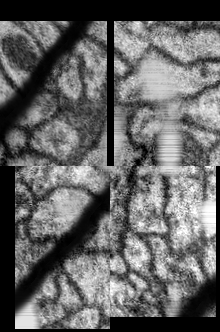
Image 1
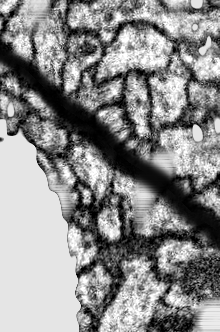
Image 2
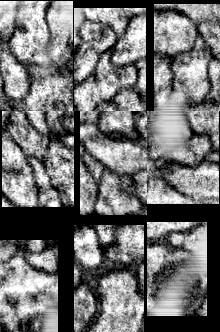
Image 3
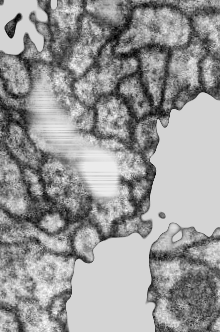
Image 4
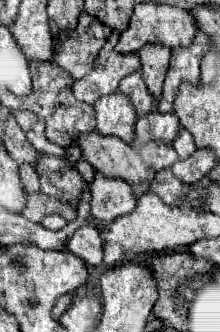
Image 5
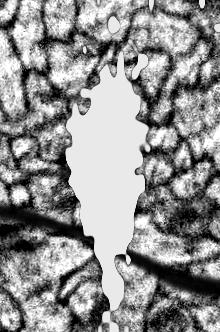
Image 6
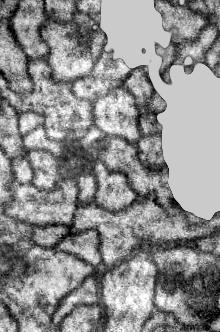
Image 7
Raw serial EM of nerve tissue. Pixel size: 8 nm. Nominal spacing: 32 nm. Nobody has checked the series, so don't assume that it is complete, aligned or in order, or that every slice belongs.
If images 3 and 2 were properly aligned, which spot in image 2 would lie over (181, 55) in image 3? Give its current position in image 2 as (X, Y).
(160, 70)

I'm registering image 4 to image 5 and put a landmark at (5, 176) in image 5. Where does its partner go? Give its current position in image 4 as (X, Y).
(5, 176)

